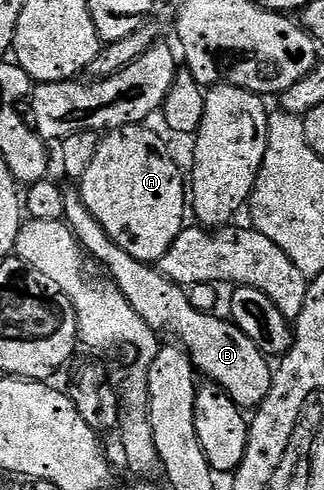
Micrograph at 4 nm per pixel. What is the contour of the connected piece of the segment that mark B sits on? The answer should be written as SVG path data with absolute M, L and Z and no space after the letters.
M65 192L66 211L64 220L68 222L74 236L80 241L80 247L89 258L101 261L108 268L107 276L122 291L122 295L150 323L150 327L157 331L165 329L173 333L173 338L178 339L179 344L192 357L192 364L201 374L204 373L213 385L221 385L234 399L234 403L241 410L252 411L259 407L266 399L266 395L272 386L273 366L269 358L256 346L254 339L246 335L231 320L216 317L215 312L203 313L198 311L190 303L185 286L175 285L168 277L163 277L159 268L151 264L134 259L134 255L126 255L110 235L90 215L86 203L81 199L79 192Z

